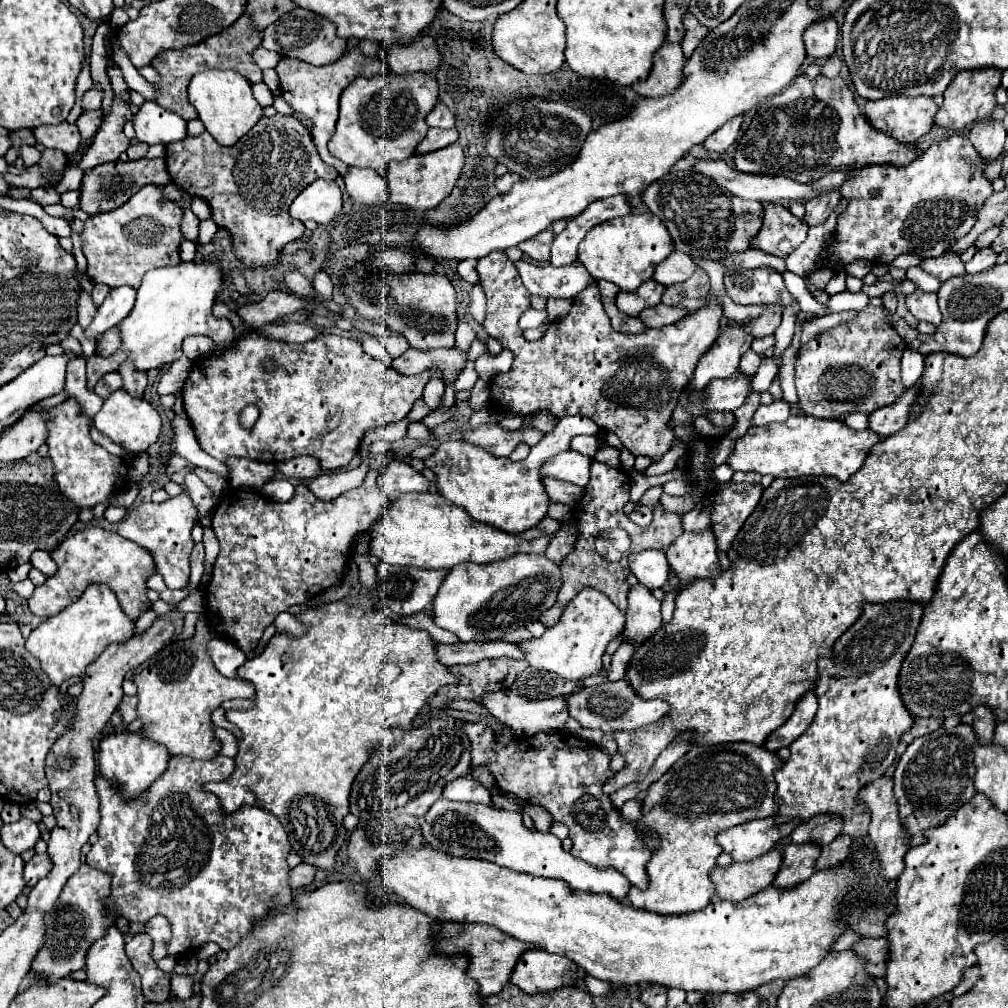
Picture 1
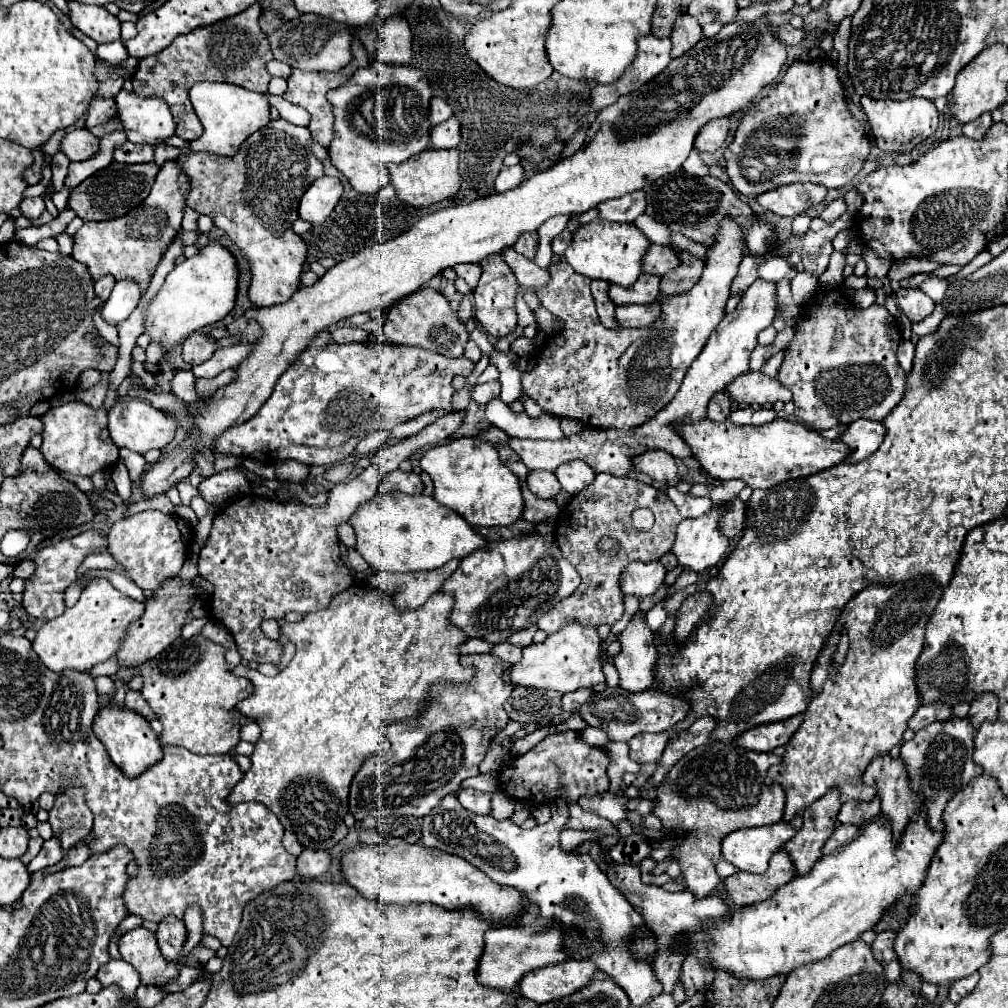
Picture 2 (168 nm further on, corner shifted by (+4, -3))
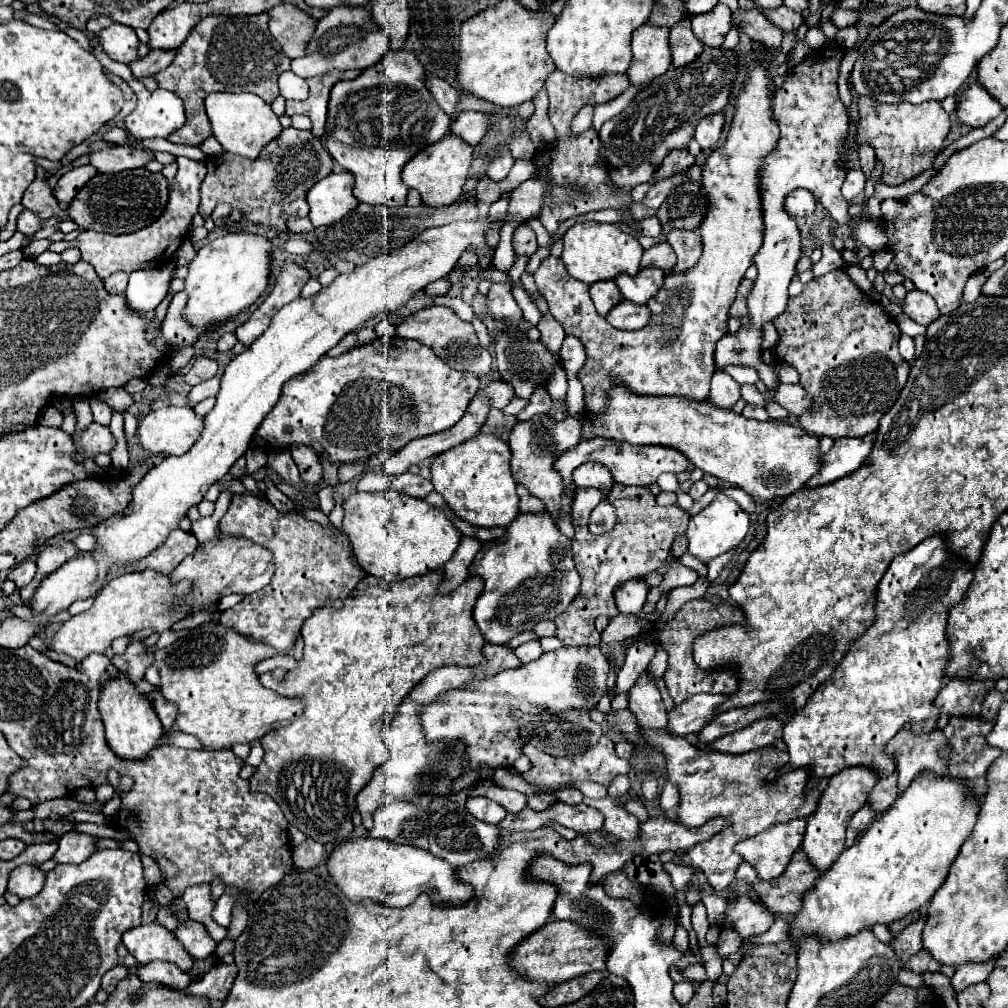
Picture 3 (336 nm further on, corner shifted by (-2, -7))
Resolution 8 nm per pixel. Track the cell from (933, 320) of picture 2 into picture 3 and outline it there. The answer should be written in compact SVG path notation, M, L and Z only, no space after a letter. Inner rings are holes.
M983 269L983 271L979 271L979 273L975 273L975 275L969 277L969 281L967 281L965 289L963 289L963 303L973 303L979 297L981 285L985 283L987 277L989 277L987 269Z

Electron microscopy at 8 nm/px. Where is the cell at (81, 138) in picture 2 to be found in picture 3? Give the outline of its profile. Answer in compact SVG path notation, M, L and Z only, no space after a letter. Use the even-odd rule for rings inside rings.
M119 145L89 153L89 163L97 167L101 173L119 173L125 169L143 167L151 159L153 159L153 153L131 149L131 147L119 147Z

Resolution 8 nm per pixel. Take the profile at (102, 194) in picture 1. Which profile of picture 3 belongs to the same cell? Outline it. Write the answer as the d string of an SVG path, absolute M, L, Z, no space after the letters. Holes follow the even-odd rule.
M129 169L121 173L97 173L69 203L69 217L81 227L81 229L93 229L103 233L133 233L147 223L155 221L165 205L167 205L167 179L163 173L151 173L147 169Z

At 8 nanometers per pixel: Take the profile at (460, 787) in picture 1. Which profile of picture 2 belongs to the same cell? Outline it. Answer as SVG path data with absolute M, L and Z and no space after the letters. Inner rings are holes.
M463 789L463 791L459 791L459 801L465 809L469 809L477 815L491 813L491 793L483 793L477 789Z

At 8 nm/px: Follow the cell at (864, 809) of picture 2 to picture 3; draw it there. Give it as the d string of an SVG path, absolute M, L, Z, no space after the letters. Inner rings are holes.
M893 773L893 775L883 777L883 779L879 779L879 781L875 783L875 787L873 787L873 791L871 791L867 803L871 805L873 813L879 815L879 813L887 811L897 797L899 797L899 793L897 793L897 777L895 777L895 773Z

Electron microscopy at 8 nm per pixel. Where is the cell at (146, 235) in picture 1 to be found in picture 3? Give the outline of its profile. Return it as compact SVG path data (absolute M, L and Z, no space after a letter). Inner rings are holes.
M177 157L177 163L179 163L179 171L175 175L175 185L169 189L167 207L157 221L129 235L107 235L107 233L95 233L95 231L81 231L73 241L69 241L73 243L73 247L81 251L81 259L95 267L101 279L107 279L113 273L131 275L133 271L139 271L139 269L159 269L173 261L177 247L189 235L193 215L199 209L199 189L207 173L203 161L191 161L187 157Z

